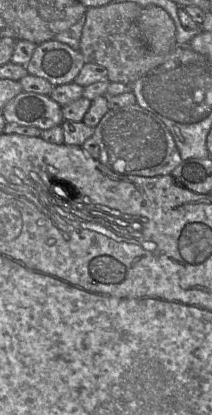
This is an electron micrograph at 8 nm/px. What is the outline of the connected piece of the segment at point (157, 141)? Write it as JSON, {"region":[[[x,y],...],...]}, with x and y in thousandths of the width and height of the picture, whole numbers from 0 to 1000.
{"region":[[[646,248],[514,263],[443,308],[434,333],[448,333],[472,357],[458,386],[566,422],[797,422],[858,388],[821,333],[774,294]]]}

